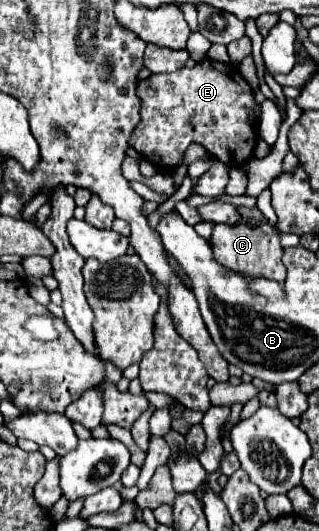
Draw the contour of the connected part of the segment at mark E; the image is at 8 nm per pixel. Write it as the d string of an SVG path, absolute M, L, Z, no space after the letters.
M205 59L199 61L193 69L183 67L173 73L151 75L149 79L139 81L137 91L141 99L141 121L139 127L135 127L135 133L131 133L129 147L133 147L141 157L151 161L161 173L171 175L173 169L183 165L183 155L191 143L203 145L213 159L223 161L227 167L241 167L253 157L259 139L257 125L253 125L253 119L259 119L261 107L253 97L253 89L241 77L237 67Z

